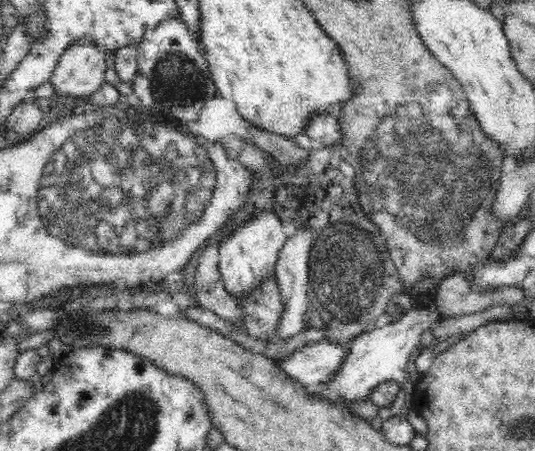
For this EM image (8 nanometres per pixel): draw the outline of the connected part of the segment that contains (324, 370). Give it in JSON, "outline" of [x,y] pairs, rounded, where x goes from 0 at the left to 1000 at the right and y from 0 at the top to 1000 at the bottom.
{"outline":[[[607,747],[525,796],[518,812],[542,840],[587,863],[607,851],[636,818],[650,776],[650,763],[615,756]]]}

